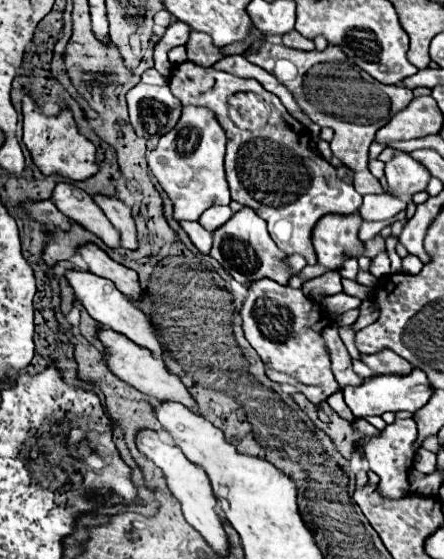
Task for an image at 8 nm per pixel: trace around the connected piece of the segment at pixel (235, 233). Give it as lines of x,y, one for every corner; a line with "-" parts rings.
251,207
235,211
225,225
213,231
213,247
209,255
217,259
223,265
223,269
229,271
241,285
247,285
247,281
253,281
255,277
271,277
279,283
287,283
293,275
283,265
285,255
273,245
273,239
267,231
267,223

